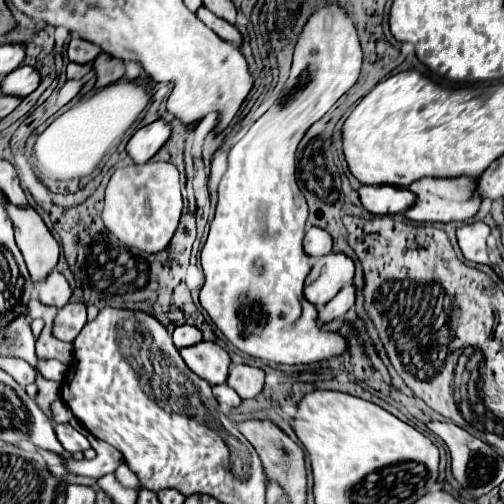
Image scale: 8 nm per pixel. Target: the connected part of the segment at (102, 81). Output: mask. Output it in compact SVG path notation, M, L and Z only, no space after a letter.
M105 52L93 60L93 68L95 68L95 72L97 72L95 88L109 86L109 84L121 80L123 74L125 74L125 62L117 60L117 58L111 58L111 56L105 54Z

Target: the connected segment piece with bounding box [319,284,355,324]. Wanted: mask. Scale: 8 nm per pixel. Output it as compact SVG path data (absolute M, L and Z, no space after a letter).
M349 284L345 288L339 290L339 294L319 310L319 322L327 324L331 320L337 320L337 318L343 318L345 312L355 304L355 288Z

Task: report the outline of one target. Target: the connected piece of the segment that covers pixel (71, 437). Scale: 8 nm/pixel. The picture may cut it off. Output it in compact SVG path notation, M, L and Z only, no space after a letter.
M57 424L55 426L55 434L57 434L59 442L63 444L63 448L67 452L71 452L71 454L75 454L79 450L83 452L83 450L87 450L91 446L89 440L83 434L79 434L71 424Z

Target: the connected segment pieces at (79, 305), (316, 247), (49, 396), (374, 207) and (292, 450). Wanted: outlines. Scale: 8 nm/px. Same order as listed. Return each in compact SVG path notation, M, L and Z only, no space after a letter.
M69 302L53 320L53 336L63 342L73 342L87 324L87 306L83 302Z
M313 226L313 228L309 228L309 230L305 232L303 248L305 248L307 256L311 256L311 258L319 258L319 256L325 256L325 254L331 252L331 248L333 248L333 240L331 240L331 236L329 236L325 230Z
M37 374L37 382L35 382L35 384L39 386L39 394L35 396L35 400L37 400L37 404L41 406L41 410L45 410L45 414L51 416L49 404L59 398L59 388L61 388L61 384L49 382L49 380L45 380L45 378L39 376L39 374Z
M361 186L359 200L367 212L383 216L405 212L413 204L415 196L409 190L395 186Z
M245 420L245 422L237 424L237 430L257 450L257 454L263 462L267 480L279 484L283 488L283 492L289 496L289 500L307 500L307 468L305 468L305 450L303 450L303 446L293 442L271 420Z

